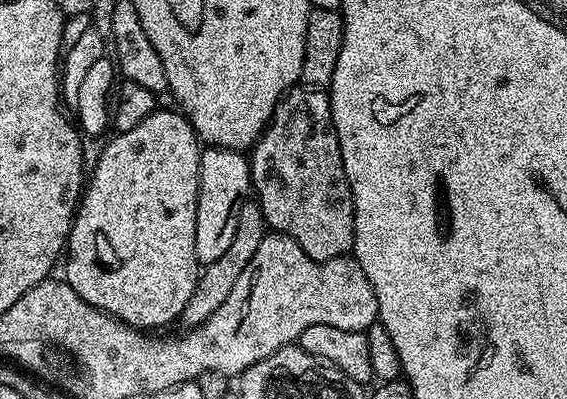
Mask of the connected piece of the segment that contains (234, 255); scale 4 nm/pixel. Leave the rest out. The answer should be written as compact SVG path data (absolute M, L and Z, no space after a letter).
M249 200L242 204L242 212L238 212L238 225L234 231L234 241L231 242L230 248L226 248L226 253L218 256L214 264L203 267L198 276L198 284L194 288L194 296L186 300L186 308L181 312L179 321L185 322L185 327L191 328L198 326L200 323L210 320L222 304L226 304L227 298L230 297L230 291L234 289L234 284L238 284L238 276L246 272L246 264L254 260L254 252L258 252L258 244L269 233L266 220L262 216L260 203L255 200Z

